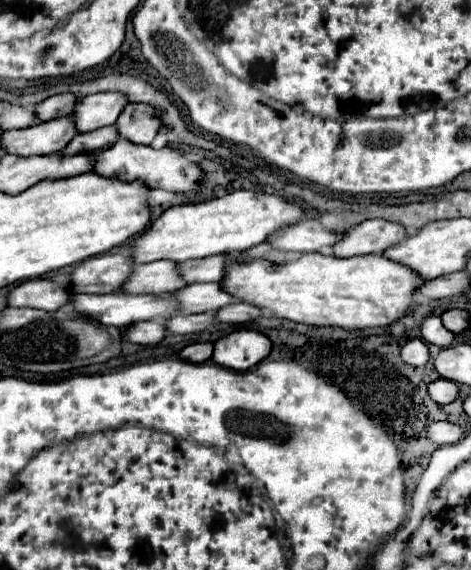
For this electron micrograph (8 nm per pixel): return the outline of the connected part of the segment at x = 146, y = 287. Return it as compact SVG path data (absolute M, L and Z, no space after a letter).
M154 261L146 265L134 265L120 291L126 291L130 295L160 295L176 291L182 285L186 285L186 281L178 275L176 263Z

